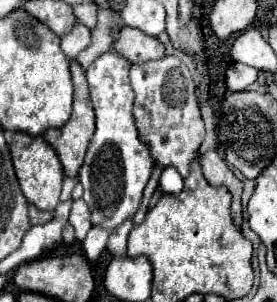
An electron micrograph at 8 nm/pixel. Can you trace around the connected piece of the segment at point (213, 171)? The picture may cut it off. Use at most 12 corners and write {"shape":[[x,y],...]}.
{"shape":[[218,151],[200,157],[202,173],[214,187],[232,193],[232,219],[242,225],[242,183]]}

